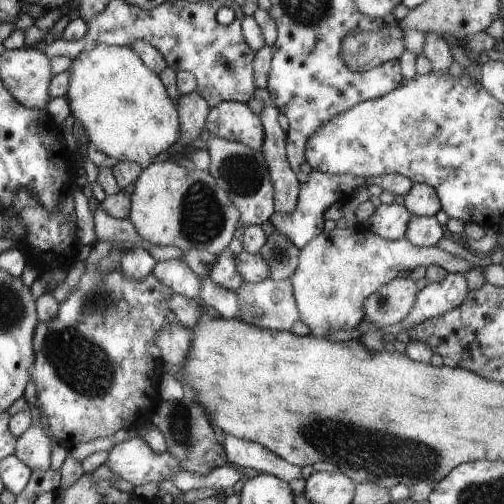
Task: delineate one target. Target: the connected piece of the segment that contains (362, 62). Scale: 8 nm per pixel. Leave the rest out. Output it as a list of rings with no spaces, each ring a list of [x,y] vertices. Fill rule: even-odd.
[[[387,26],[376,32],[352,30],[342,40],[342,60],[352,72],[366,72],[386,61],[394,61],[407,50],[403,28]]]

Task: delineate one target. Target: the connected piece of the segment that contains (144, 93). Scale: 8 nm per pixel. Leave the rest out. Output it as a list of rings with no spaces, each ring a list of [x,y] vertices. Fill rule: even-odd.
[[[95,45],[72,60],[68,82],[68,101],[71,115],[81,122],[92,142],[92,146],[101,154],[118,161],[138,162],[141,166],[150,164],[150,160],[165,150],[174,153],[180,138],[179,109],[168,96],[160,75],[149,68],[131,47],[118,45]]]

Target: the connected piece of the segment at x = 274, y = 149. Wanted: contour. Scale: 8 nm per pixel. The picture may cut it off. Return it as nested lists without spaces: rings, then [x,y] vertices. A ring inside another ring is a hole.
[[[264,102],[264,108],[260,112],[266,131],[262,152],[274,188],[275,211],[286,213],[292,212],[298,204],[300,184],[286,159],[287,136],[280,127],[278,116],[280,116],[279,108],[272,102]]]

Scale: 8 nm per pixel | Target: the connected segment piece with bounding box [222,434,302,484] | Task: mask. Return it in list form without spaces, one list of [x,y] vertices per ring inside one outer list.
[[[224,434],[222,446],[227,456],[227,462],[232,465],[254,468],[258,472],[284,479],[284,482],[288,484],[294,479],[302,478],[301,467],[280,458],[260,444]]]

